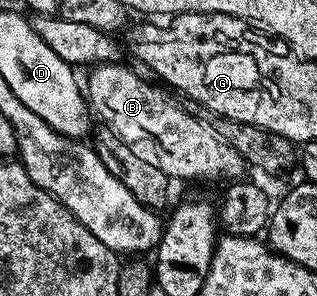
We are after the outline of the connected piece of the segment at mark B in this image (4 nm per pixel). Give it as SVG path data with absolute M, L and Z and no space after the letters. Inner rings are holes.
M121 61L98 63L90 70L93 72L89 75L89 87L87 83L87 103L104 126L112 129L123 142L130 143L137 154L159 165L170 180L221 178L237 181L244 176L241 174L247 171L245 159L235 153L227 141L219 138L206 123L191 117L164 86L148 83L123 64Z

